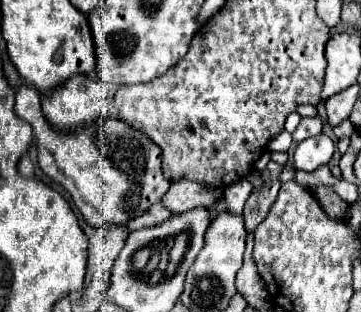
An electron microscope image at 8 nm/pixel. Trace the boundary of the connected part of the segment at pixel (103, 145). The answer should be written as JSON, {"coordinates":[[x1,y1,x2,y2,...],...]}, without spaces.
{"coordinates":[[24,86,16,92,16,114,34,130,42,172,66,188,84,220,94,228,128,224,152,204,160,202,172,184,160,168,162,150,144,132,128,126,118,116,106,116,102,124,94,124,86,132,62,136,62,132,50,128,38,92]]}

